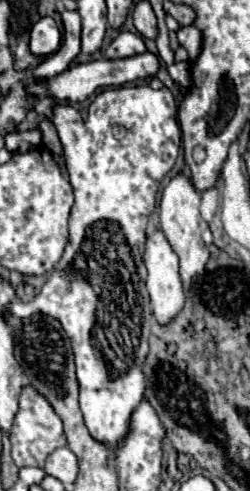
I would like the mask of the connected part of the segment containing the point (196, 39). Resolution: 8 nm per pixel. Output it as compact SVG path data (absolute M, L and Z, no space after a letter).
M190 25L190 27L180 27L180 31L178 31L178 41L180 41L180 45L188 51L190 61L194 61L194 59L198 57L198 53L200 53L200 45L202 45L202 35L200 35L200 31L198 31L194 25Z

